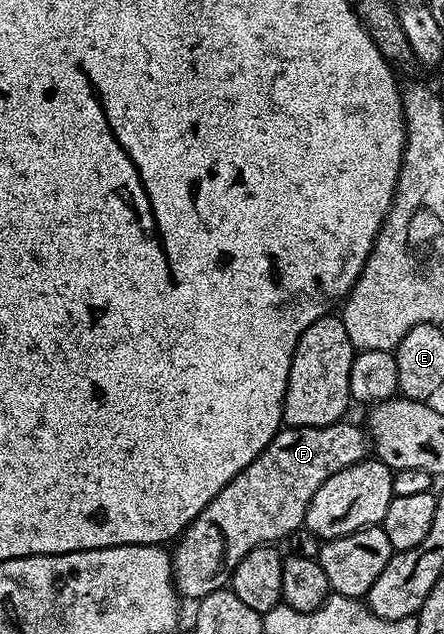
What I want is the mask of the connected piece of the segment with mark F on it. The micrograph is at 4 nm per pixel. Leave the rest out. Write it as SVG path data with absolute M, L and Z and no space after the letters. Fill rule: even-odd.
M343 420L320 428L286 426L279 430L268 448L213 498L177 539L172 569L179 595L197 600L223 589L234 575L236 564L252 548L281 543L281 538L289 539L303 529L316 488L328 476L367 457L372 443L367 431L358 426Z

